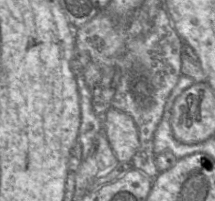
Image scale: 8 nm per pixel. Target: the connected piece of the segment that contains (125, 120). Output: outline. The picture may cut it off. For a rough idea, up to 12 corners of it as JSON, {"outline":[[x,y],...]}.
{"outline":[[111,107],[102,129],[118,161],[139,147],[132,117]]}

